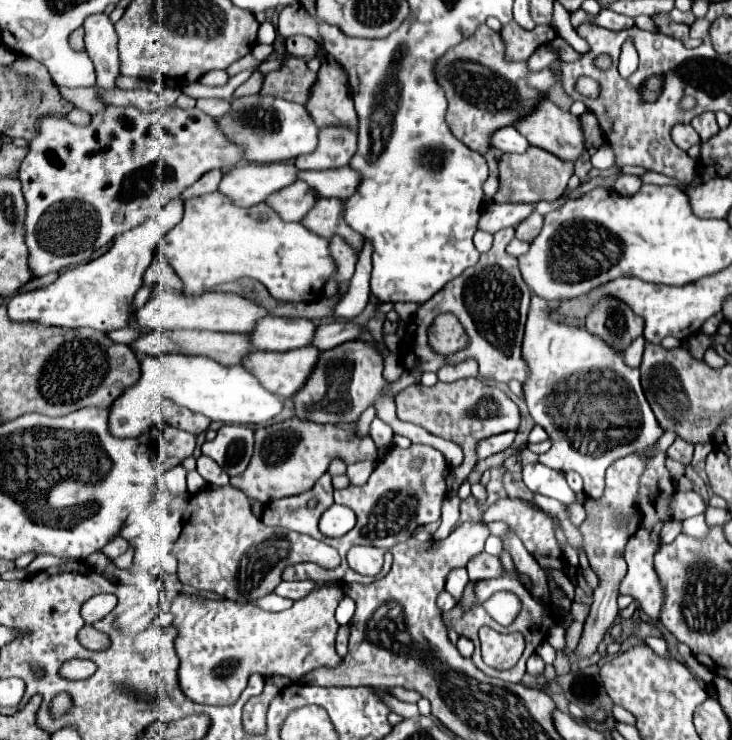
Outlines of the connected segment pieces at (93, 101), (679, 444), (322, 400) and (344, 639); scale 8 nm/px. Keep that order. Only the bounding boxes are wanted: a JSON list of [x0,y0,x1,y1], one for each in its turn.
[[61,87,105,117],[667,439,693,465],[293,341,463,469],[337,625,349,657]]

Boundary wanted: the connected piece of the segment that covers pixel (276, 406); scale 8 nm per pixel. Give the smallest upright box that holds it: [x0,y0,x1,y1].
[111,353,283,437]

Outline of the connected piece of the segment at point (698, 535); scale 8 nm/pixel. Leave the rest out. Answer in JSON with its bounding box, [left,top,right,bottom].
[683,515,709,539]

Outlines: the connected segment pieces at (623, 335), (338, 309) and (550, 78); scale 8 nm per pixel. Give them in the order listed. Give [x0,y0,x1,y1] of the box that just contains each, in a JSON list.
[[585,297,643,349],[333,240,373,319],[435,25,559,155]]

